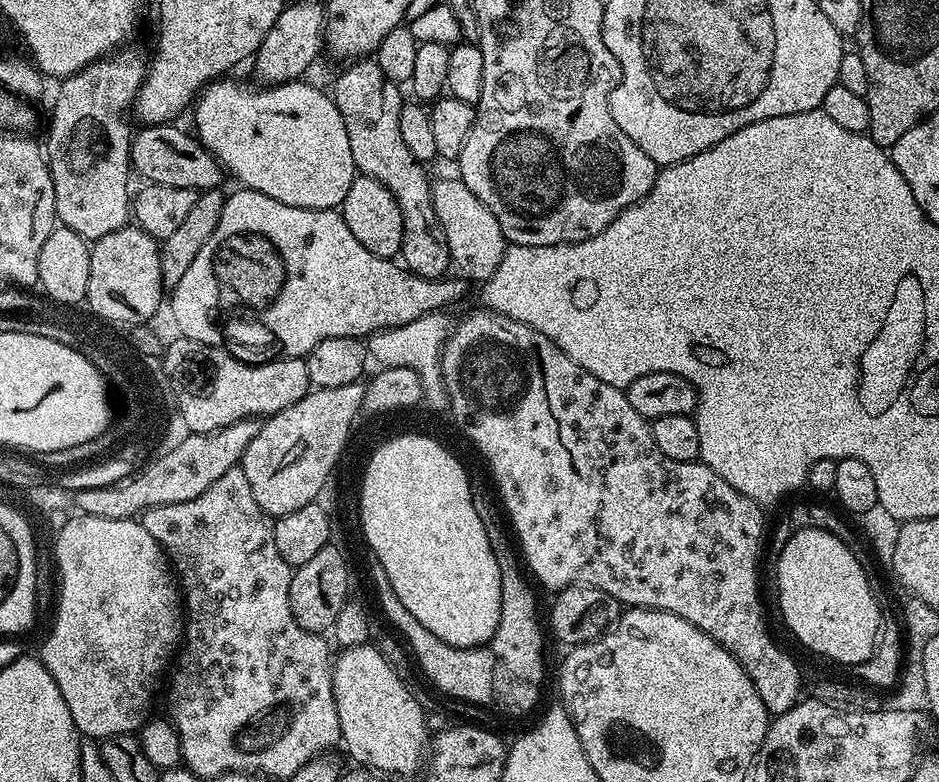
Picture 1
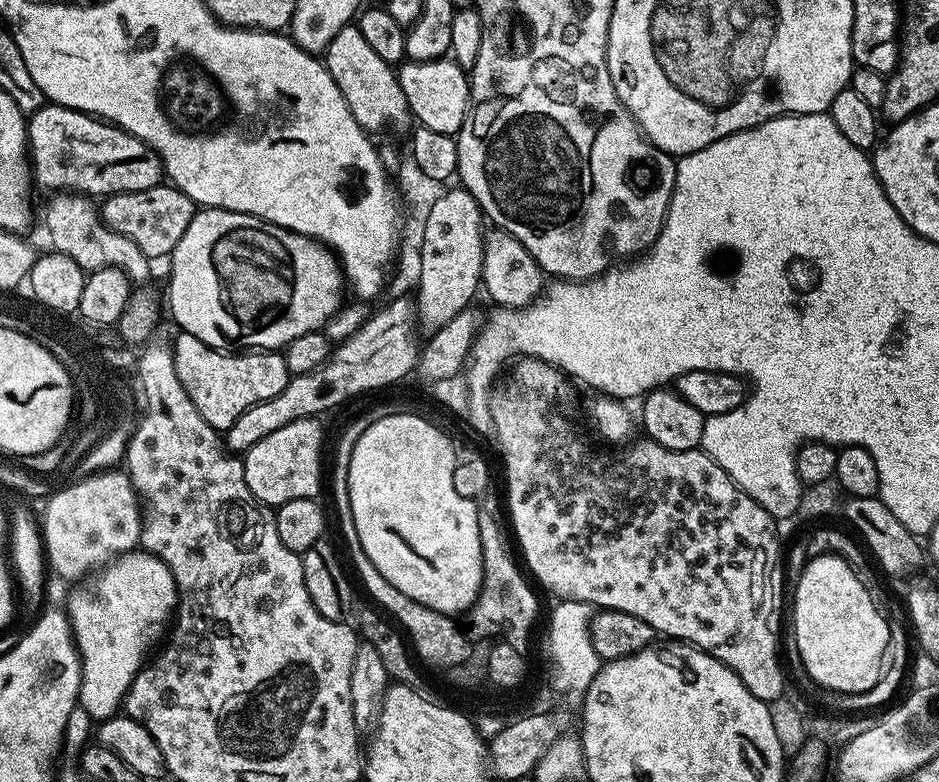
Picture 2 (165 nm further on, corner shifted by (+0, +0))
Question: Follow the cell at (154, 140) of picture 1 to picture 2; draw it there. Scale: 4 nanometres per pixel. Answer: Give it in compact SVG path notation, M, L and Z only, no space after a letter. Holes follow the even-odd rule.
M45 102L37 112L27 117L28 122L28 156L30 157L30 176L40 188L45 188L48 194L57 192L78 192L93 198L107 198L119 192L134 190L150 190L155 184L165 179L164 166L156 153L147 148L134 134L79 112L61 104Z

